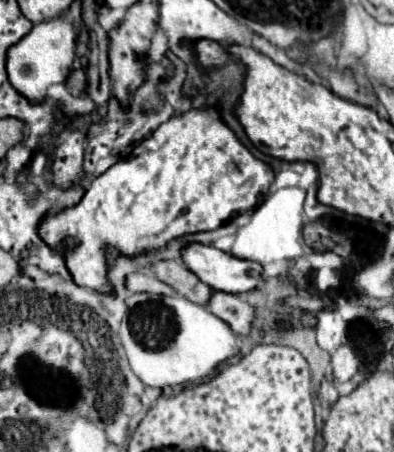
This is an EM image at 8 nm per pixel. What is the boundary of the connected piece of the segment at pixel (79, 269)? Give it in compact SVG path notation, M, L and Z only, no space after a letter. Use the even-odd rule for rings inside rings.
M213 108L189 110L179 118L169 118L147 140L137 144L127 156L119 158L107 172L97 176L79 204L45 216L45 220L39 224L39 236L51 250L63 256L65 266L69 268L69 274L77 286L111 294L113 284L107 276L113 264L107 260L107 254L113 248L121 256L135 258L143 252L165 248L179 236L221 228L241 214L253 214L265 200L273 178L275 174L271 166L257 160L237 140L237 136L219 120L219 114ZM67 238L73 238L75 242L71 248L63 246Z

